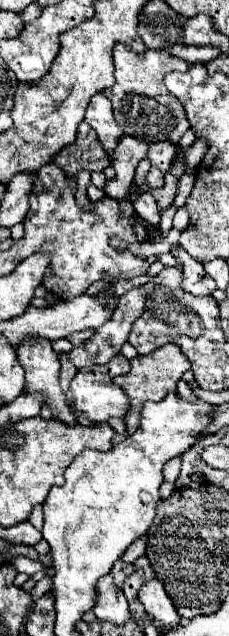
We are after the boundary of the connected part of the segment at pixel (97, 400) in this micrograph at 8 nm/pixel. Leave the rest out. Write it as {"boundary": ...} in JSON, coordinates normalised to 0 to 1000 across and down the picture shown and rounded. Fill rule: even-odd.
{"boundary":[[[537,557],[485,563],[450,575],[336,582],[336,588],[328,588],[328,594],[310,597],[310,607],[301,607],[301,613],[319,619],[319,642],[336,645],[336,651],[397,660],[397,664],[467,664],[493,654],[537,657],[555,651],[555,623],[537,623],[537,613],[502,610],[502,604],[485,597],[520,588],[563,585],[563,582],[572,582],[572,569]]]}

